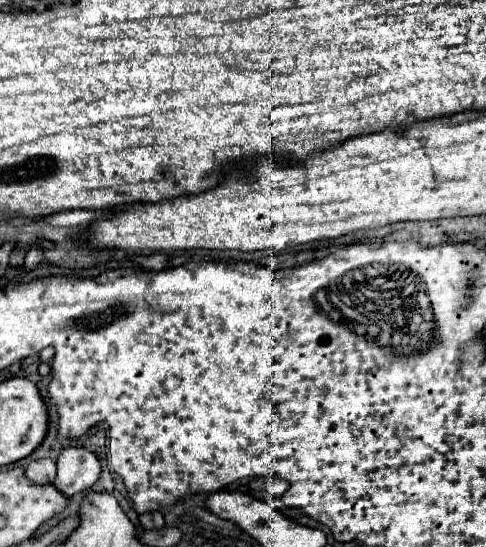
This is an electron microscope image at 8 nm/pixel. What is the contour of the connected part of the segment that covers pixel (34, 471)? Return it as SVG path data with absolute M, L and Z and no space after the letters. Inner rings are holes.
M48 458L30 462L28 468L26 468L26 476L34 484L50 484L54 480L54 476L56 476L56 464L52 460L48 460Z

